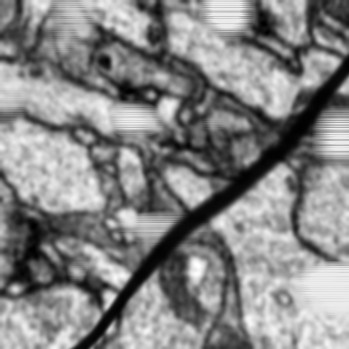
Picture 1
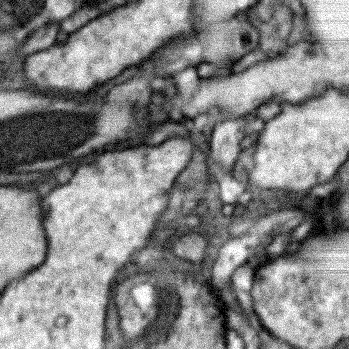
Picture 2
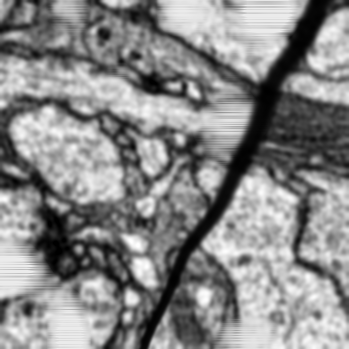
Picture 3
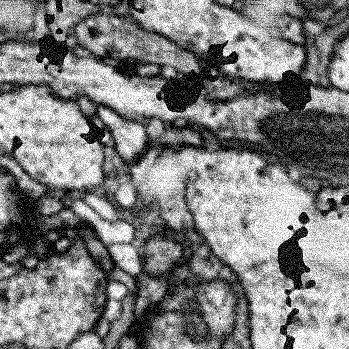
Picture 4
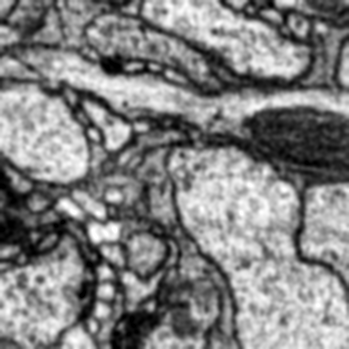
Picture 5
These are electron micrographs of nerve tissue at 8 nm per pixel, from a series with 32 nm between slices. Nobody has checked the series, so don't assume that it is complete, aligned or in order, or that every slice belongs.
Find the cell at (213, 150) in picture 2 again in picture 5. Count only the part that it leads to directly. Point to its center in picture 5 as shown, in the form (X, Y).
(118, 133)

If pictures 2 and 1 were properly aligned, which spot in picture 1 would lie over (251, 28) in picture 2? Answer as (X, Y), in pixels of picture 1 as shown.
(98, 48)

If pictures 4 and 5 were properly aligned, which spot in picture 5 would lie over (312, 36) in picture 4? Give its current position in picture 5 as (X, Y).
(323, 38)

